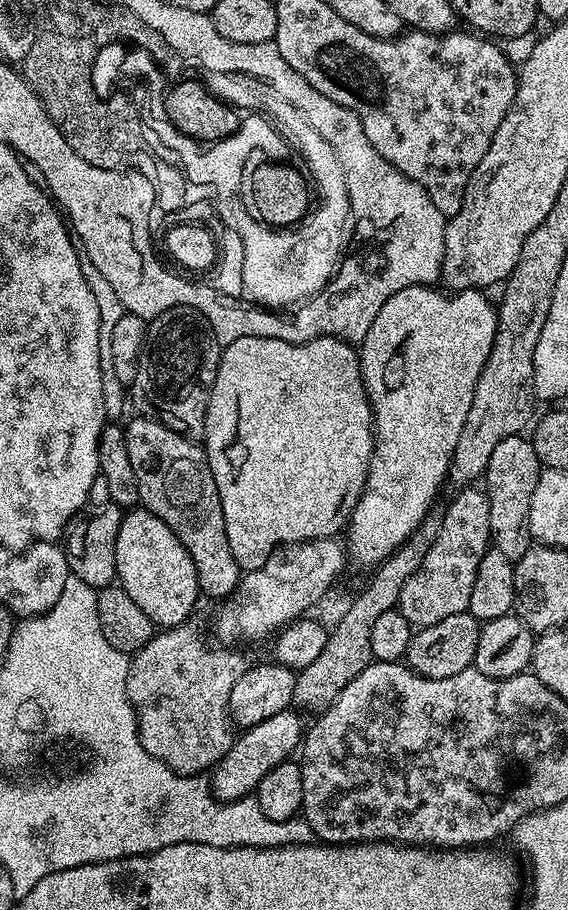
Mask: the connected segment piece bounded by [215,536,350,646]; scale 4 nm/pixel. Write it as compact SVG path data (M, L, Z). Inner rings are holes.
M327 536L321 540L306 540L302 544L281 546L272 553L272 556L258 570L245 572L241 575L240 583L235 592L223 601L220 613L216 616L215 639L224 646L244 646L251 640L264 640L280 631L284 625L292 620L301 619L328 591L332 583L344 572L344 563L350 560L343 543L339 539Z

